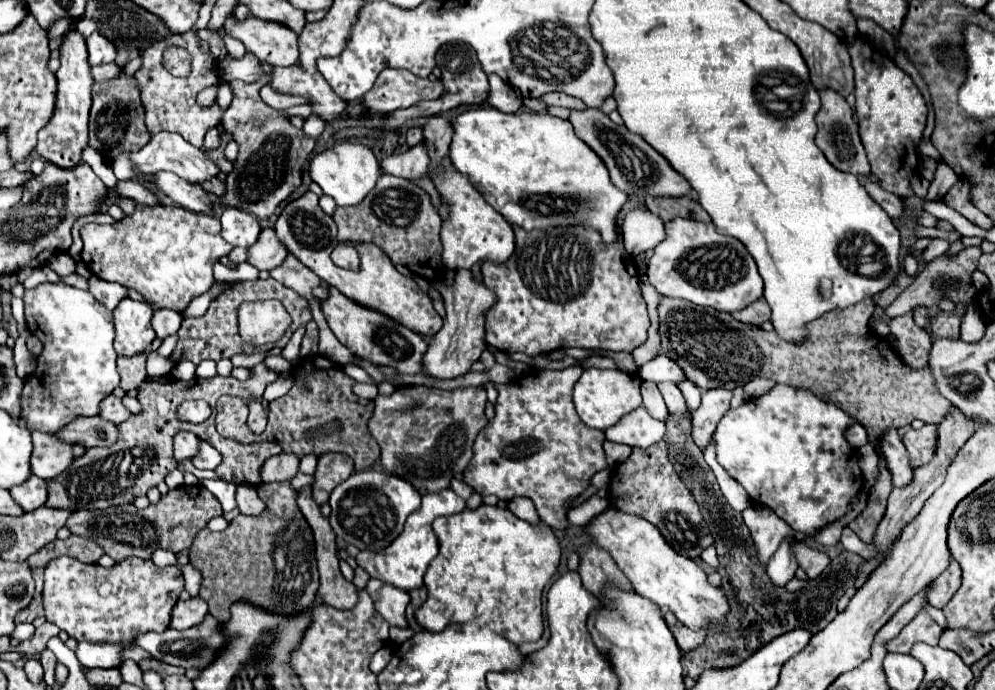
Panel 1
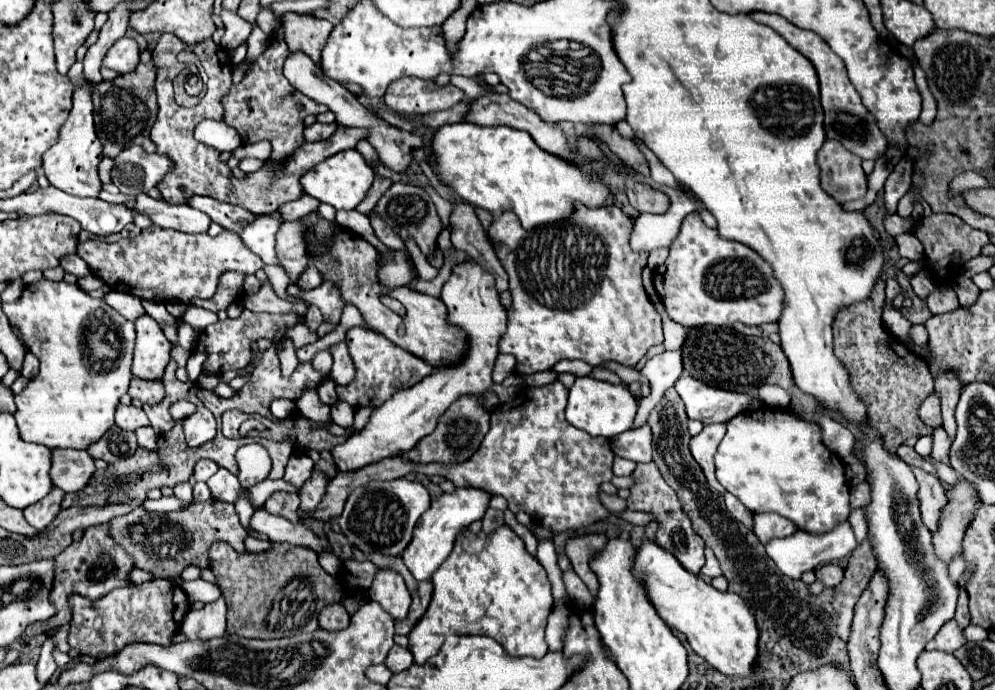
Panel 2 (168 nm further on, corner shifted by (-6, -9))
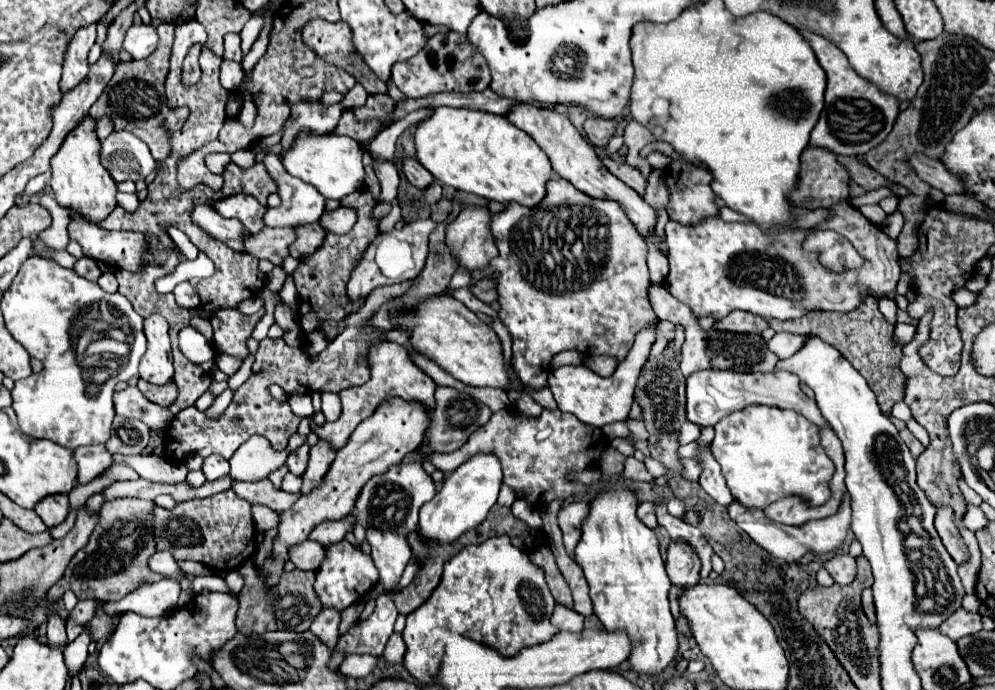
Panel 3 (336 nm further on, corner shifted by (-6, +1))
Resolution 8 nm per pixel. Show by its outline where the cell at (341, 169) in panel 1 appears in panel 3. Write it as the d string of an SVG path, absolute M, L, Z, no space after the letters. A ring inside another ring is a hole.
M300 136L288 152L282 154L282 164L288 174L312 184L324 198L342 200L364 184L362 144L348 136Z

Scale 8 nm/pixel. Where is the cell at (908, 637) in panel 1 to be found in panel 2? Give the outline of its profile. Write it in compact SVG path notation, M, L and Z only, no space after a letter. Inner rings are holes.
M950 620L944 624L944 628L928 642L928 650L942 650L942 652L954 652L960 646L966 644L964 630L958 626L958 622Z

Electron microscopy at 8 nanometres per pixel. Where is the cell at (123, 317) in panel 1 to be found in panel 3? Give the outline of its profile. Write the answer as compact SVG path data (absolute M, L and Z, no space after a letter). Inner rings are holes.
M152 314L144 318L144 334L148 338L148 350L140 360L140 378L150 384L166 384L174 374L168 322L160 314Z

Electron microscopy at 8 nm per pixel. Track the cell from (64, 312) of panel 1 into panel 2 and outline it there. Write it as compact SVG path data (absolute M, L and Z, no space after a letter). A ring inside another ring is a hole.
M44 276L38 282L28 284L18 302L2 304L2 310L10 326L18 330L28 352L40 360L38 376L28 380L26 388L16 396L14 418L18 422L20 438L24 442L36 442L48 448L88 450L90 444L98 442L104 432L114 426L114 412L120 396L128 392L136 338L134 322L122 318L104 300L92 298L80 286L68 284L66 280L46 280ZM97 310L112 314L112 322L120 326L122 353L112 374L92 374L89 357L83 354L84 329L89 323L89 315Z

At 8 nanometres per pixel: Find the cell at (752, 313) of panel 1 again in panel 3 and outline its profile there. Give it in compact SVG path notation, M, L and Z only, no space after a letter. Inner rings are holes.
M730 312L724 320L716 324L718 330L730 330L730 332L756 332L768 328L768 322L762 316L754 316L750 312Z

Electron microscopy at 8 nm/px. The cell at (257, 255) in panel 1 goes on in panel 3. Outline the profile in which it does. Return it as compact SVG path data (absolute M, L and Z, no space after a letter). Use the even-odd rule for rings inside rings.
M304 224L304 226L294 226L296 232L296 240L292 242L290 256L294 258L306 258L310 254L314 254L324 240L324 230L320 228L320 224Z

